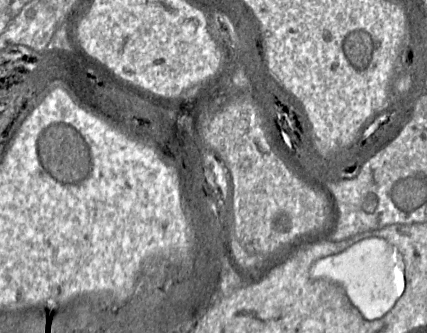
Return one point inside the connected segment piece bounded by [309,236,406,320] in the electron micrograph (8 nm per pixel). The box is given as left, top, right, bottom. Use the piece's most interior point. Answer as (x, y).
(371, 272)

